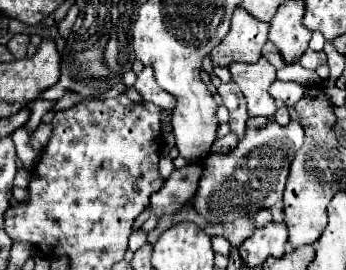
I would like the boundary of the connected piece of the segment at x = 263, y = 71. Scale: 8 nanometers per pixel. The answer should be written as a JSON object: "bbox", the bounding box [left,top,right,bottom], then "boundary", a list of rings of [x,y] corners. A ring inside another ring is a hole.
{"bbox":[229,56,277,118],"boundary":[[[261,56],[255,64],[231,64],[229,66],[233,80],[247,98],[249,116],[267,116],[273,118],[277,112],[275,100],[269,96],[269,86],[275,80],[275,68]]]}

